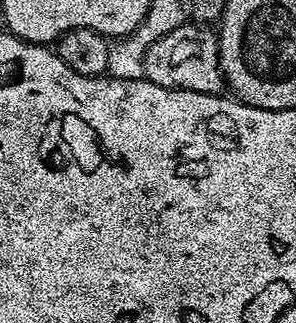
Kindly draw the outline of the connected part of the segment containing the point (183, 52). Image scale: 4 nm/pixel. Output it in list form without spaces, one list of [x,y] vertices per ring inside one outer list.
[[[190,23],[177,27],[150,46],[144,57],[143,77],[153,84],[181,91],[222,92],[225,84],[219,69],[218,34],[212,28],[199,29]]]

